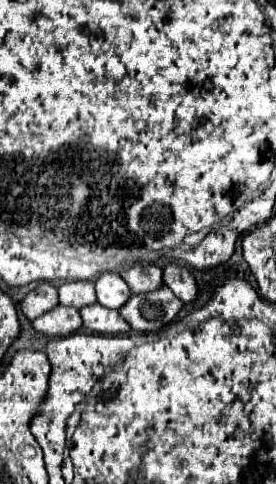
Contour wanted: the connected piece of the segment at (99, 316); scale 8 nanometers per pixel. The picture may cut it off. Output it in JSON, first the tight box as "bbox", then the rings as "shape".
{"bbox":[81,303,131,335],"shape":[[[99,303],[89,305],[89,307],[83,307],[81,309],[81,317],[83,317],[83,325],[87,329],[91,329],[93,333],[121,335],[121,333],[129,333],[131,331],[129,323],[123,321],[123,317],[119,315],[119,311],[105,309]]]}

